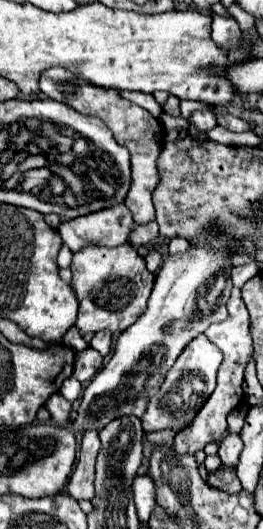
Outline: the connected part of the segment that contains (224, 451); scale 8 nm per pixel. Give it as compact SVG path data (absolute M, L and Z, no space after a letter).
M227 434L221 444L219 444L219 458L223 462L223 466L227 468L237 468L237 460L241 456L241 436L239 434Z

